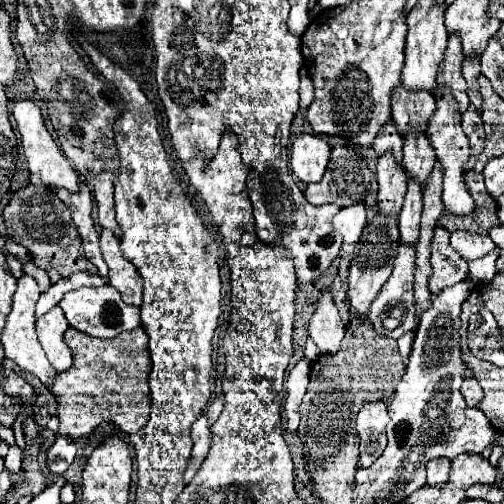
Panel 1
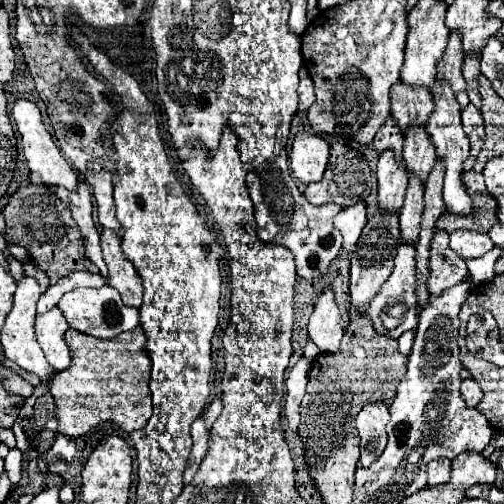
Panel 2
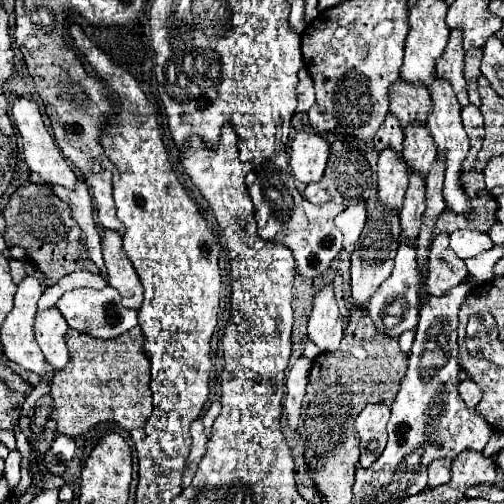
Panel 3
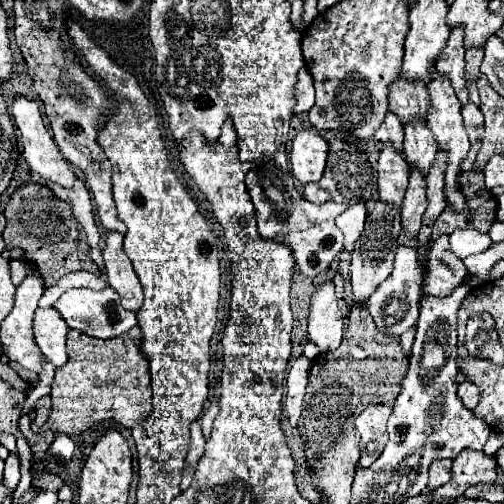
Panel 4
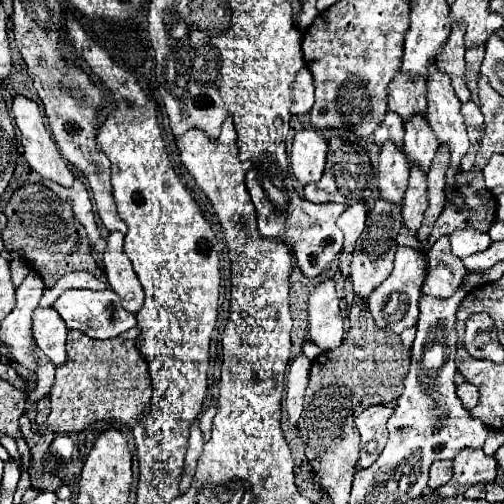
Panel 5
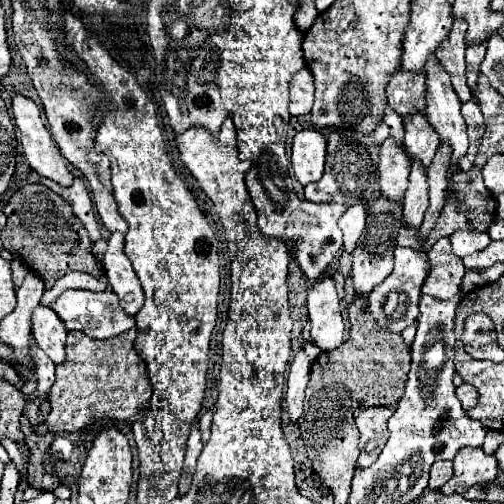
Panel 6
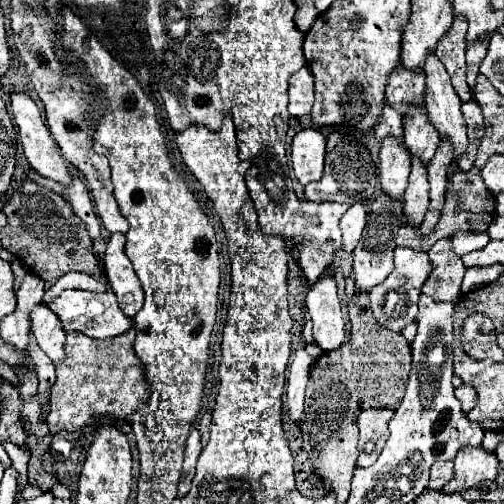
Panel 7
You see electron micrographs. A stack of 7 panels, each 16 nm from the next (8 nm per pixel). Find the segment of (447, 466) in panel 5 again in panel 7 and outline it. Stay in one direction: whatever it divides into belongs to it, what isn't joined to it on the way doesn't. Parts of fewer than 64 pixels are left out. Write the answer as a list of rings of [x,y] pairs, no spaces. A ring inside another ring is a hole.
[[[436,462],[436,464],[432,464],[432,470],[430,470],[430,484],[428,484],[428,488],[440,490],[452,476],[454,476],[452,462]]]

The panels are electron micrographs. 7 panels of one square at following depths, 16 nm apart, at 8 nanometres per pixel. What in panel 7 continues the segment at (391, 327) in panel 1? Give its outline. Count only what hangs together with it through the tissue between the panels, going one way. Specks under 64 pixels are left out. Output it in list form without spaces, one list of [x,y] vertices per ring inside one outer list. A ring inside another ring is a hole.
[[[400,246],[394,250],[392,274],[370,292],[370,310],[382,328],[388,328],[392,332],[402,332],[408,324],[416,320],[420,288],[428,278],[428,274],[430,274],[430,260],[426,252],[416,252],[412,248],[400,248]]]

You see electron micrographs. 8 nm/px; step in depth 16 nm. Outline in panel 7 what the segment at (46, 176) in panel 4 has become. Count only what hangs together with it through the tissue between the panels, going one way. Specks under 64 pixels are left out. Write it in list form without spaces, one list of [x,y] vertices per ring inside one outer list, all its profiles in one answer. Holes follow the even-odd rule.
[[[12,94],[12,106],[14,106],[14,110],[12,110],[14,112],[14,122],[20,130],[20,140],[22,140],[22,146],[24,146],[24,156],[30,162],[30,166],[44,178],[50,178],[50,180],[60,182],[64,186],[72,184],[72,174],[68,172],[66,160],[60,154],[60,148],[54,142],[50,130],[42,122],[42,116],[40,116],[40,110],[38,110],[36,102],[32,98],[28,98],[26,94]]]

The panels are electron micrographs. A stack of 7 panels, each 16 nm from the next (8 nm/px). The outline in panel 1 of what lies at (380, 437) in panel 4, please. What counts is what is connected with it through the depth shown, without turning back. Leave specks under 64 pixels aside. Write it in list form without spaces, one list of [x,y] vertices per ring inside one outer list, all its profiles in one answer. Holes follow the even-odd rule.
[[[368,402],[356,416],[360,436],[360,466],[372,466],[386,448],[388,410],[384,402]]]

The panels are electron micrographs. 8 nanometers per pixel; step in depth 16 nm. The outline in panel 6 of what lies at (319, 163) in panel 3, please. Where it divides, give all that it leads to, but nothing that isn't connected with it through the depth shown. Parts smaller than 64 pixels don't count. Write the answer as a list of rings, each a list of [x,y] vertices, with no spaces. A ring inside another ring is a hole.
[[[310,128],[300,130],[292,140],[292,170],[296,180],[306,186],[310,182],[318,182],[324,172],[326,160],[326,140],[324,136]]]

